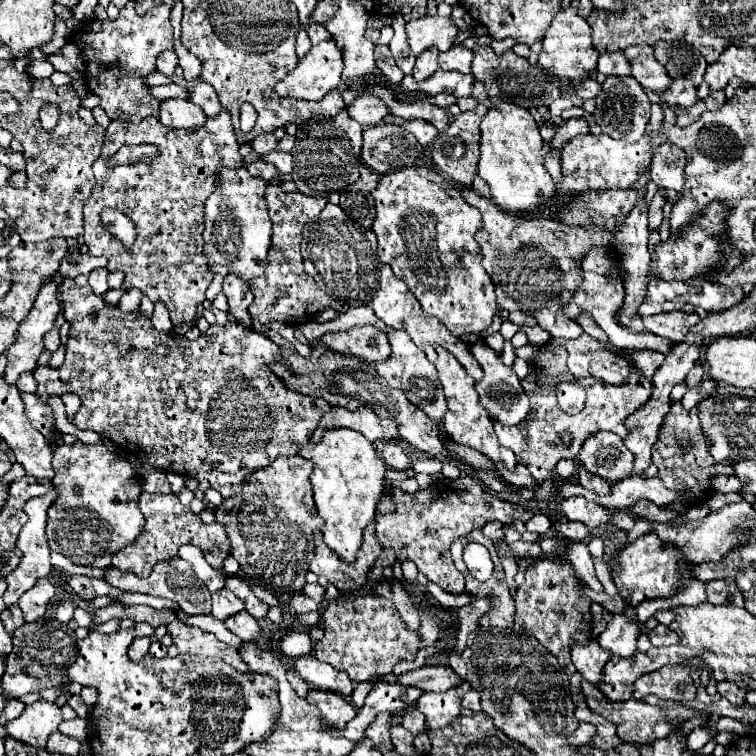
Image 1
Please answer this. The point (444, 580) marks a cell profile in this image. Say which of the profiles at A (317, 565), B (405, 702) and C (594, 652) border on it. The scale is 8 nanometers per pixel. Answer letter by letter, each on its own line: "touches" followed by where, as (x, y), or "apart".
A: touches (376, 537)
B: apart
C: apart

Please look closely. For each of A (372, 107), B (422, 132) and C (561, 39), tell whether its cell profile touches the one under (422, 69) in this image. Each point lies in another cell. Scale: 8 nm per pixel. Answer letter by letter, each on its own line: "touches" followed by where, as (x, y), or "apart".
A: apart
B: apart
C: apart

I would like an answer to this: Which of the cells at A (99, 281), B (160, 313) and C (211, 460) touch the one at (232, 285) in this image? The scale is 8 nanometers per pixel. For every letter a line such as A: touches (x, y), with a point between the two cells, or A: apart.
A: apart
B: apart
C: touches (243, 325)

